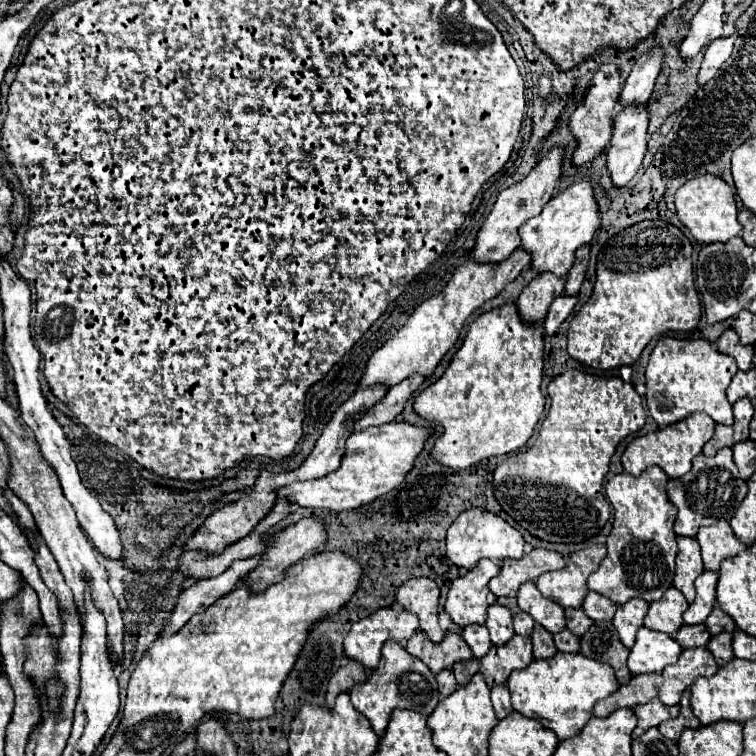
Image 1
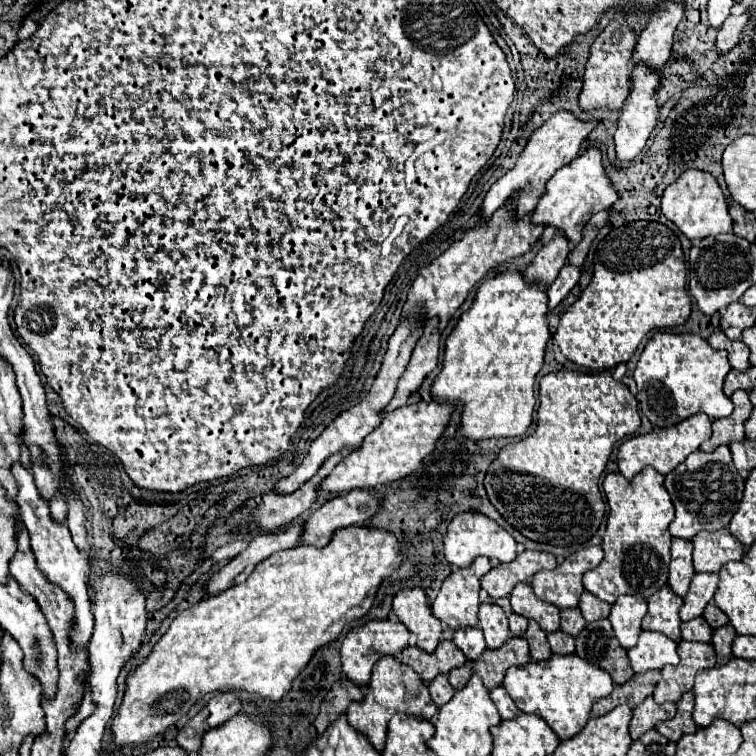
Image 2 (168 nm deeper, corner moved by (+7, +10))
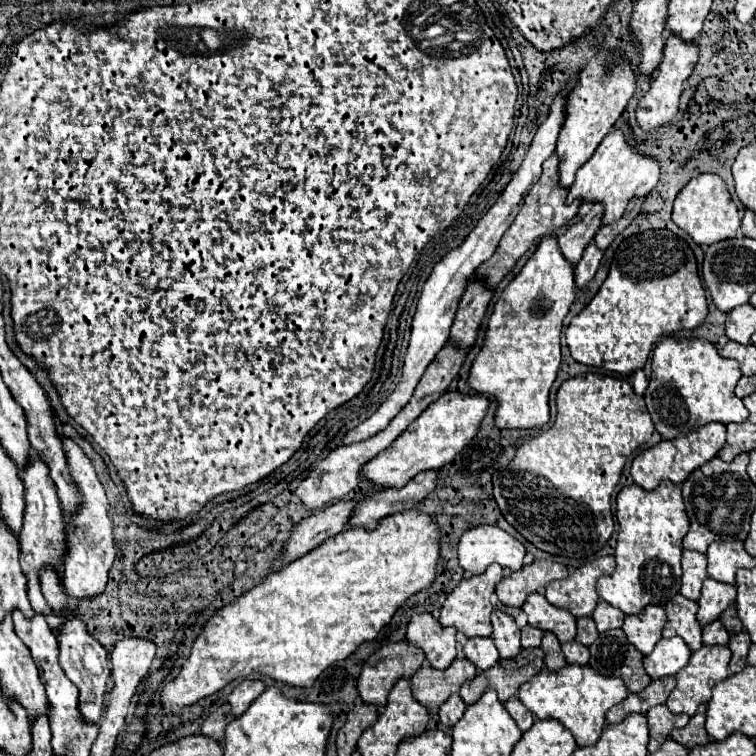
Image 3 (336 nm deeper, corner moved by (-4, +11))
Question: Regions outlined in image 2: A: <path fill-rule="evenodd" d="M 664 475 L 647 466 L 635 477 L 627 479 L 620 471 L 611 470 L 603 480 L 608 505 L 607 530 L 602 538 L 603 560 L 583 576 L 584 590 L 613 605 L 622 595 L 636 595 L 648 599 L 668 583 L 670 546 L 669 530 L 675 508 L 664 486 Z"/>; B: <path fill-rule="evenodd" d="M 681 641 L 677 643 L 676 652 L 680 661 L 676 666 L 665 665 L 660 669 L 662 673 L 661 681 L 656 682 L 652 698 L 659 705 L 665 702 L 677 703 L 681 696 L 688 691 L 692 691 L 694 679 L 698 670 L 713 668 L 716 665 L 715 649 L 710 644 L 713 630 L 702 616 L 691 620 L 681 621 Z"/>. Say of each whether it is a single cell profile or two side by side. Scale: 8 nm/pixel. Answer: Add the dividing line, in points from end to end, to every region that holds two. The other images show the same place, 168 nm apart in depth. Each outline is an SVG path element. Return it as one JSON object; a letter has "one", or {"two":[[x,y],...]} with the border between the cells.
{"A":"one","B":{"two":[[681,640],[695,640],[709,643]]}}

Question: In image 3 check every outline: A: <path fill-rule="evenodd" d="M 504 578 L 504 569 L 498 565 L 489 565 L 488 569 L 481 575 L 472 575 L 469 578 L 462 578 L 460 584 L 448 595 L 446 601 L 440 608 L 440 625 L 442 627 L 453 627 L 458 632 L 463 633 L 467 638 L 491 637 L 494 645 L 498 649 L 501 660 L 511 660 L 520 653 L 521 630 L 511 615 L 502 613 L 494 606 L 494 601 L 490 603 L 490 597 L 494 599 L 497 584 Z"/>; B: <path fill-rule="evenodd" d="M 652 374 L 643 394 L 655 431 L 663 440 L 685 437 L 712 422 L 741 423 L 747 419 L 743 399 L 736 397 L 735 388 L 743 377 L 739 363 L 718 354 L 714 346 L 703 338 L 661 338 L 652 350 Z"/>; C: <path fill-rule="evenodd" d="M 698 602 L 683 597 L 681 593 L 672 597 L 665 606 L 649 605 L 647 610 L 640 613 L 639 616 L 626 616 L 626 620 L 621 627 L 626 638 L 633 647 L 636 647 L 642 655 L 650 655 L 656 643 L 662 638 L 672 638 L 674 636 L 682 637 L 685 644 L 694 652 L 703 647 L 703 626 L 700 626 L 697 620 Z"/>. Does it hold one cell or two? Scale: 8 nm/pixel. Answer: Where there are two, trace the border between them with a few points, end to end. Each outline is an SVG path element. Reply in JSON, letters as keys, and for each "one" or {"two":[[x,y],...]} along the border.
{"A":{"two":[[494,607],[490,614],[491,636]]},"B":"one","C":{"two":[[663,606],[662,608],[666,616],[666,623],[661,632],[663,637]]}}

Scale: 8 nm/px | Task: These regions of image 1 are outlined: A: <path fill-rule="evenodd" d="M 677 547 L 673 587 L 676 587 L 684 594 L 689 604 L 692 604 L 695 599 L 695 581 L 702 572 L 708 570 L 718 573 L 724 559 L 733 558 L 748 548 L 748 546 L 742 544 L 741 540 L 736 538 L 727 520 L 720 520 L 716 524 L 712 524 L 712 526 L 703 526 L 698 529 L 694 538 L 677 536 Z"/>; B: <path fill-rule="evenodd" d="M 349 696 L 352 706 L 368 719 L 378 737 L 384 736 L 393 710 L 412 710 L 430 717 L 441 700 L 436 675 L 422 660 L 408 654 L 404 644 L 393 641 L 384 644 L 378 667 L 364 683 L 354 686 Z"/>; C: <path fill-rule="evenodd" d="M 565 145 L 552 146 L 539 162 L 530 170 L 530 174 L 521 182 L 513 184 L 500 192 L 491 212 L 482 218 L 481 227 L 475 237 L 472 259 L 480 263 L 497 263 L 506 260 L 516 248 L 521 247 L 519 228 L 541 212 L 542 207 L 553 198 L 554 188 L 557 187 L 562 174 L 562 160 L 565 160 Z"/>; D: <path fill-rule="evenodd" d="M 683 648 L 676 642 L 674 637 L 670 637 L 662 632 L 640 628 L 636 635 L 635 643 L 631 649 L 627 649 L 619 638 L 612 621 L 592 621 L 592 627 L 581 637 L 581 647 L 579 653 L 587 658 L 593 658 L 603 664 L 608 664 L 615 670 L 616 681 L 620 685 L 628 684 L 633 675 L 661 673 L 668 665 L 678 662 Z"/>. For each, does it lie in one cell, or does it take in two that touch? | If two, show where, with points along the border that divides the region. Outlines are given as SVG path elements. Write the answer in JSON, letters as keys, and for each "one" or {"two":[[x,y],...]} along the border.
{"A":{"two":[[696,537],[695,540],[700,548],[702,565],[705,569]]},"B":"one","C":"one","D":{"two":[[629,649],[626,655],[626,664],[632,675]]}}

